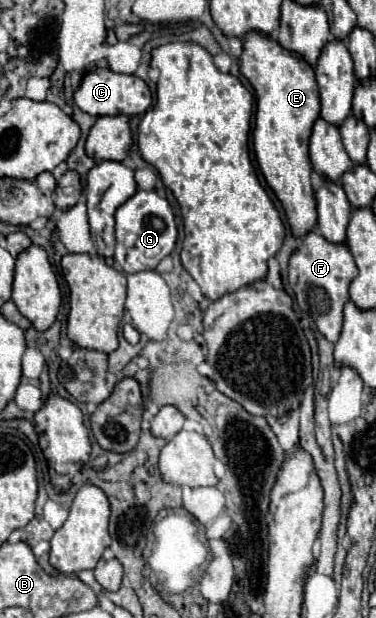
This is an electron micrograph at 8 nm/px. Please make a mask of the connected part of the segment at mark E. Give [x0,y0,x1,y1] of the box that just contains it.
[241,32,321,238]

